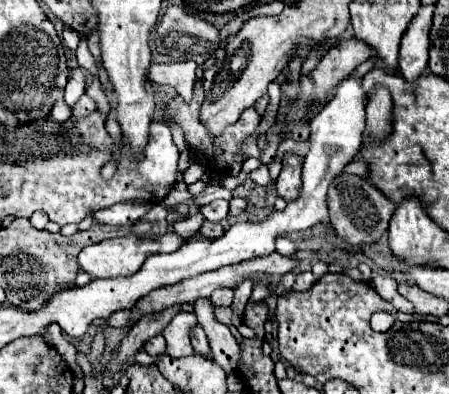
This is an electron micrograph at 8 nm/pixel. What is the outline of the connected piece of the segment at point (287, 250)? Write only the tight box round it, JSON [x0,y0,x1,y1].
[276,237,298,257]

